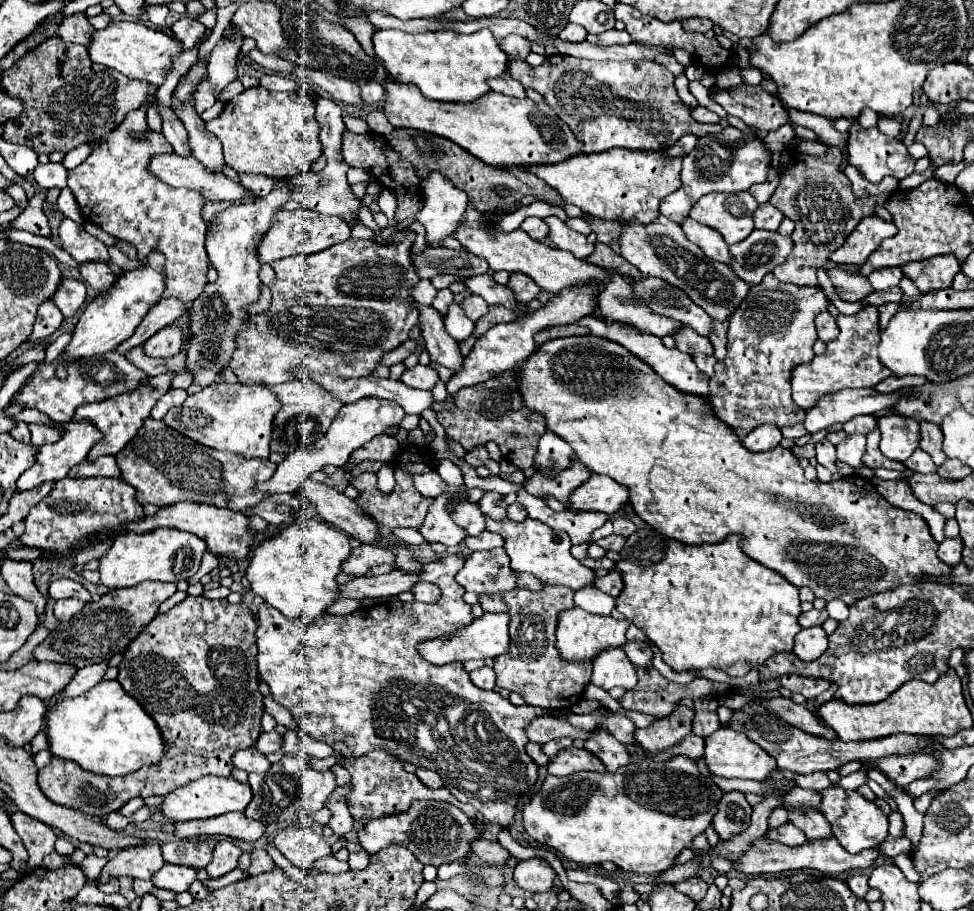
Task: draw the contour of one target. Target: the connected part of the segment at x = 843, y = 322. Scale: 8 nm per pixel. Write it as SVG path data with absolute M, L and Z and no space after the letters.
M867 305L857 315L839 315L839 337L831 343L827 343L825 357L817 355L811 363L799 365L793 371L793 401L803 409L813 409L817 401L825 395L837 393L845 387L875 387L879 381L893 375L891 369L887 369L879 361L879 311L873 305Z

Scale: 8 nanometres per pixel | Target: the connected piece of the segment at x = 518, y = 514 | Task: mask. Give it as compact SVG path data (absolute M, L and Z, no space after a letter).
M513 503L511 507L507 507L507 519L511 519L513 523L523 523L527 519L527 511L523 511L519 503Z

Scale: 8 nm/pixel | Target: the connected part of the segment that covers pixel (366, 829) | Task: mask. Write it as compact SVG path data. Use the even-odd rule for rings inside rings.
M417 799L411 803L409 811L395 813L395 815L385 815L381 819L371 819L369 823L363 825L363 829L357 833L357 839L361 847L373 855L381 851L383 847L389 845L403 845L423 865L433 865L439 867L443 863L453 863L459 859L467 859L471 853L471 843L479 839L479 829L475 821L459 811L455 805L445 803L445 801L433 801L433 799Z

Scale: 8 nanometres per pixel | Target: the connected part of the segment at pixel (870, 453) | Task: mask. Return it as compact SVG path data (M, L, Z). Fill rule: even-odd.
M875 429L875 431L871 431L871 433L867 435L867 451L865 451L865 455L863 455L863 463L869 465L871 469L875 469L875 467L885 467L885 469L895 469L895 471L905 471L907 467L905 467L903 463L895 463L895 461L887 459L887 457L879 451L879 439L881 439L879 429Z

